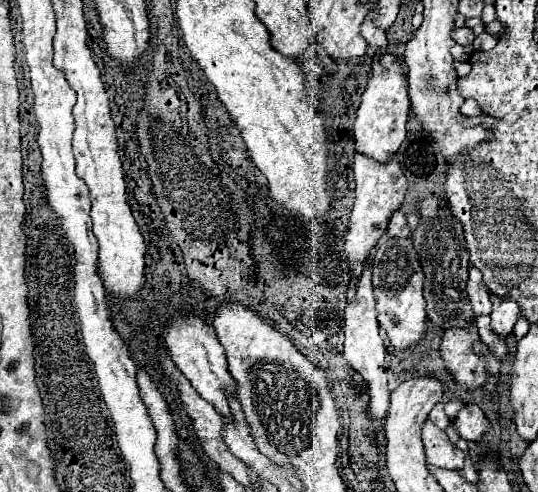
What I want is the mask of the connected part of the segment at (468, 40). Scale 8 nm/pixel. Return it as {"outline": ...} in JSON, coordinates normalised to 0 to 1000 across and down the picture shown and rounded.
{"outline":[[[872,55],[849,59],[849,63],[842,67],[842,75],[846,75],[846,83],[849,83],[853,91],[861,91],[861,96],[868,96],[868,91],[879,91],[879,79],[883,79],[883,71],[879,71],[879,63],[875,63]]]}

